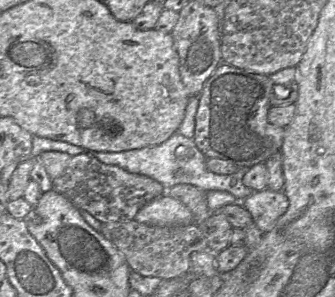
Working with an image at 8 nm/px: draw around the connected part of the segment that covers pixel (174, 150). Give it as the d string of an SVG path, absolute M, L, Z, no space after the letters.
M177 131L159 145L132 149L121 152L85 151L89 156L108 165L116 165L133 174L147 176L161 183L165 190L176 184L191 184L204 192L210 190L226 191L232 194L238 202L255 191L243 185L242 178L250 167L239 167L233 174L216 174L206 167L207 157L198 149L192 138L187 138Z

